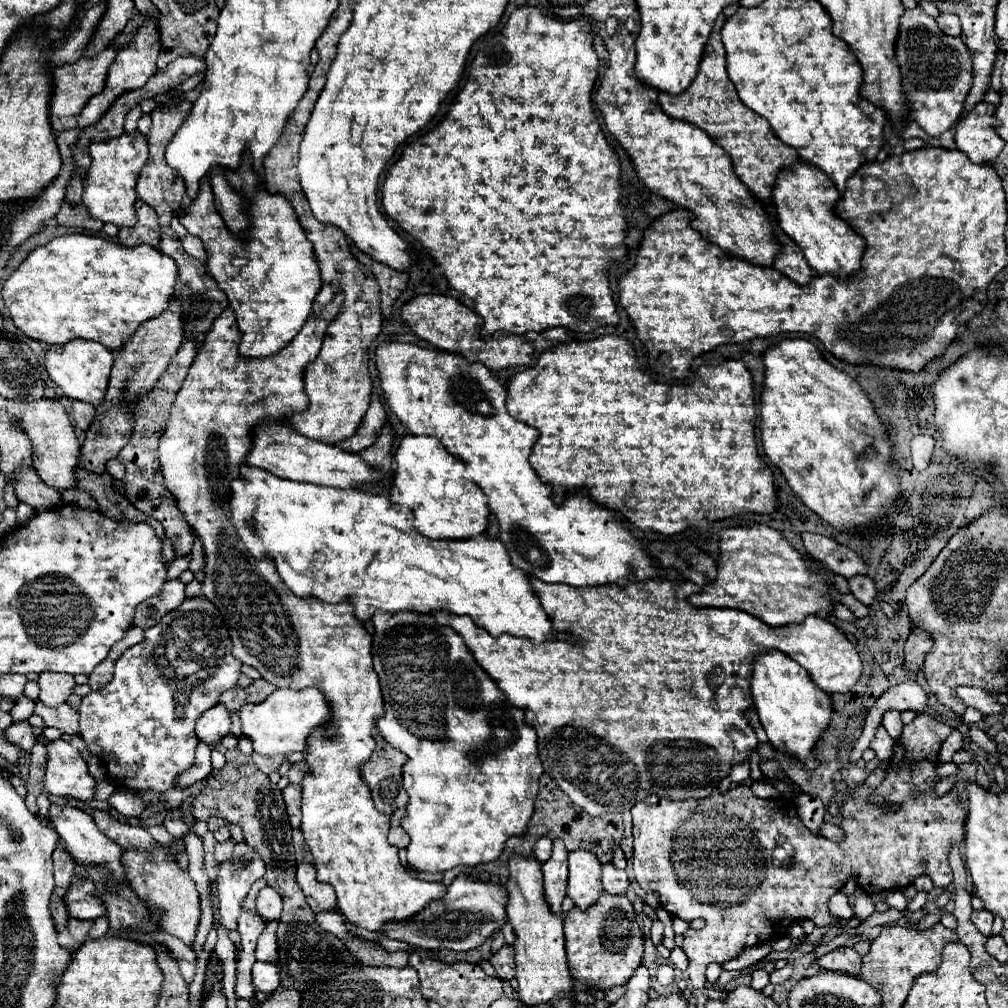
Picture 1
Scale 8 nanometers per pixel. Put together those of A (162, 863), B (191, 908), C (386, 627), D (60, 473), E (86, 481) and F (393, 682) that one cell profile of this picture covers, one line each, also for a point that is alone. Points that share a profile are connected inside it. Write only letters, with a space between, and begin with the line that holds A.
A B
C F
D
E

